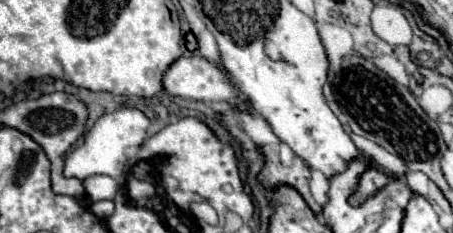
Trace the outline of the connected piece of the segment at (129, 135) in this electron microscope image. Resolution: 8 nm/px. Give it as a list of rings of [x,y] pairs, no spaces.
[[[123,107],[113,113],[105,113],[95,121],[95,125],[85,133],[83,145],[77,145],[69,155],[65,155],[65,177],[75,177],[79,181],[93,177],[93,175],[109,175],[117,179],[125,167],[127,161],[127,147],[141,145],[147,139],[147,127],[149,119],[143,111],[133,107]]]

